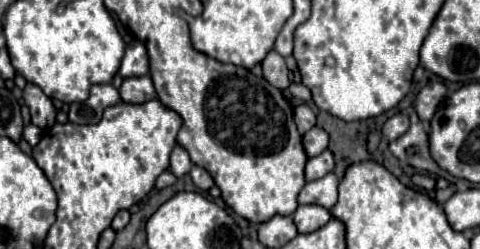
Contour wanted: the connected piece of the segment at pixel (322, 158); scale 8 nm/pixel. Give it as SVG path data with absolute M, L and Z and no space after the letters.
M329 150L321 152L319 156L315 158L309 158L307 160L307 166L305 166L305 180L317 180L325 174L329 174L333 170L333 156Z

